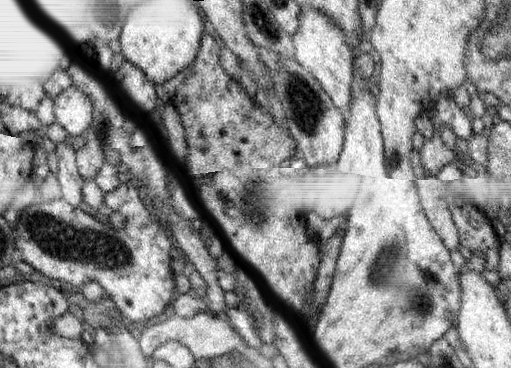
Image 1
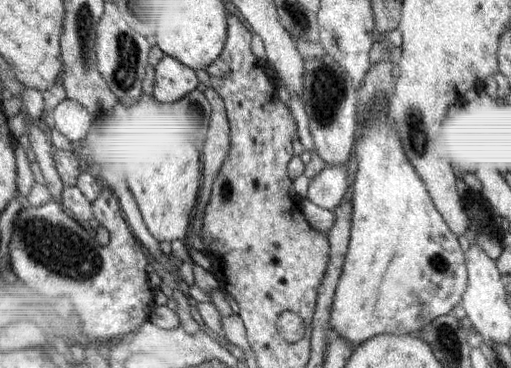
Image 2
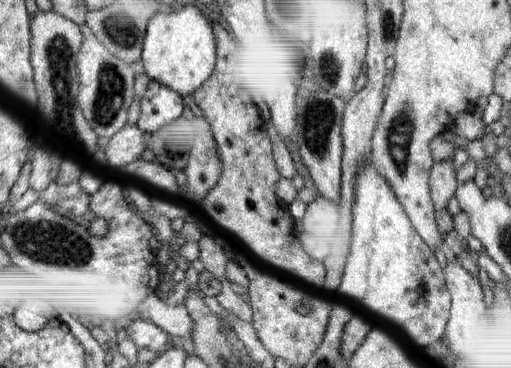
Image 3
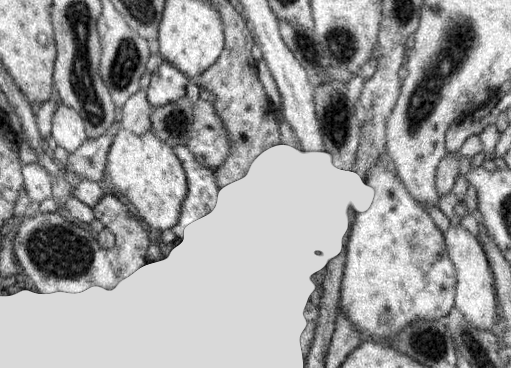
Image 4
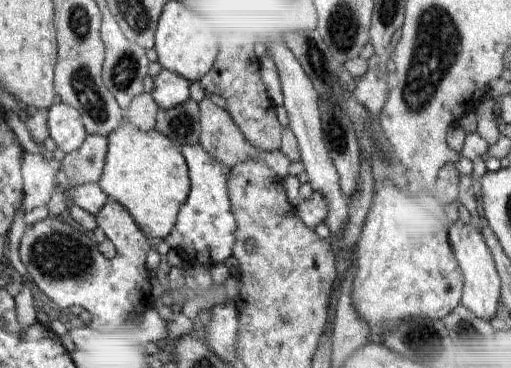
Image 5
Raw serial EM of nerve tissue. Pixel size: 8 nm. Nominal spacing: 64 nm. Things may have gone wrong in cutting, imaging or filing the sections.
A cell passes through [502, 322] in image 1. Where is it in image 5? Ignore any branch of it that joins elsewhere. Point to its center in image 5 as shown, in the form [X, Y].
[482, 284]

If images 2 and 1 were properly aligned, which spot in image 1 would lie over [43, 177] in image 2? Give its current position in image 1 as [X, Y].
[59, 176]

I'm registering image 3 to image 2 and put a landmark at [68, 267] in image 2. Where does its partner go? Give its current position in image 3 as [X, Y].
[60, 256]

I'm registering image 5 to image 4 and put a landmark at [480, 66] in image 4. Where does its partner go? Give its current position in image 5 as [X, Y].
[464, 64]

